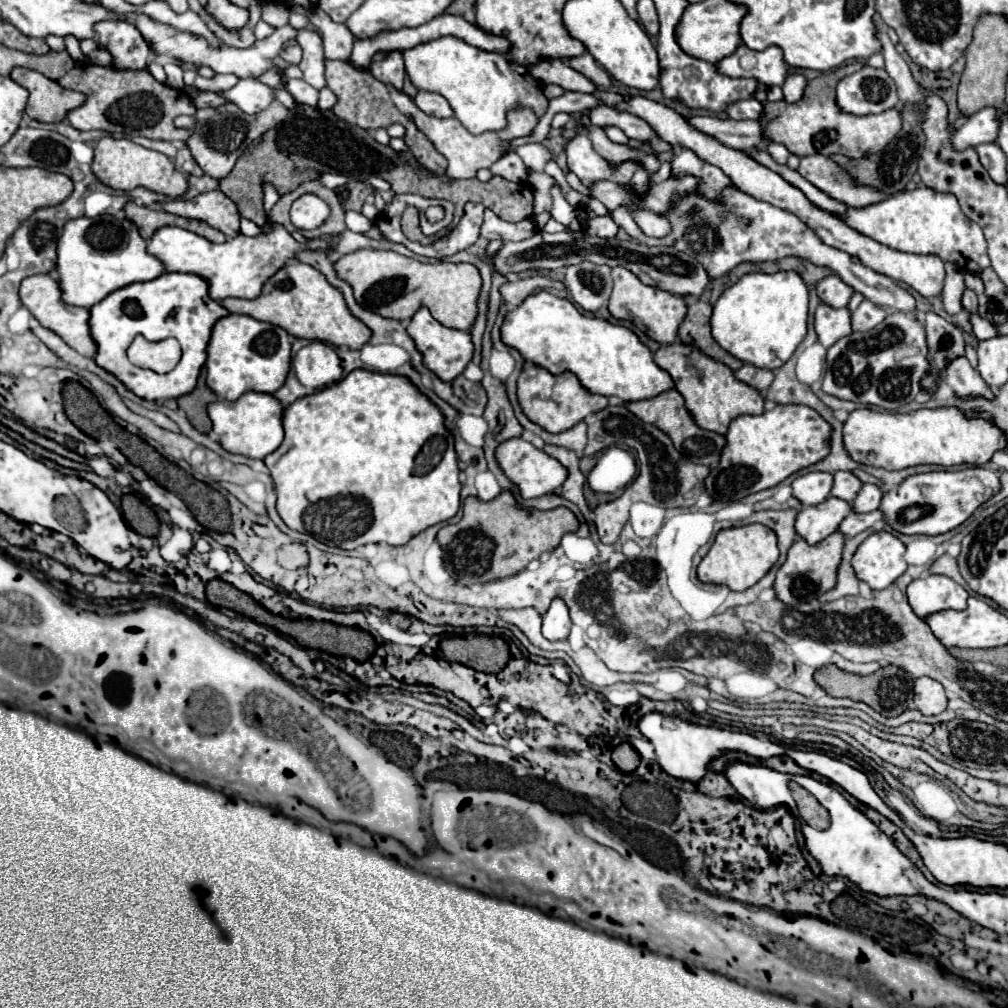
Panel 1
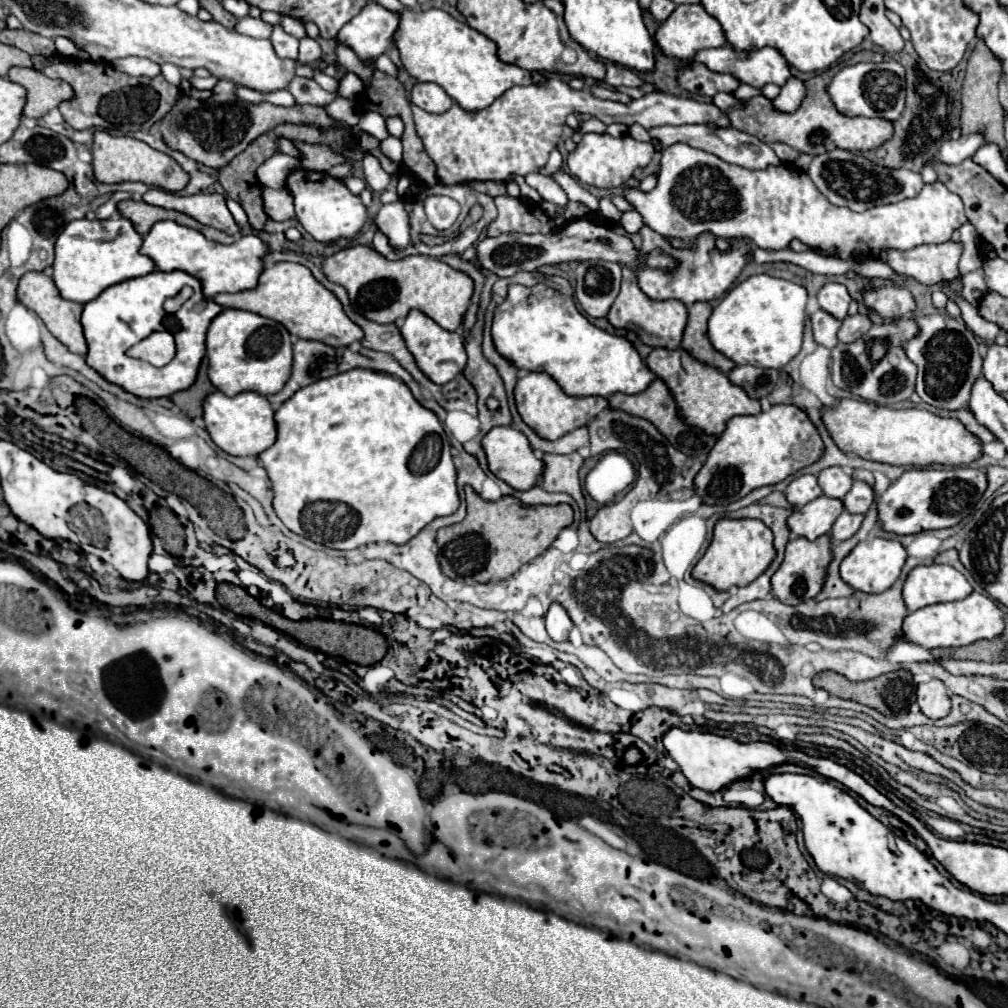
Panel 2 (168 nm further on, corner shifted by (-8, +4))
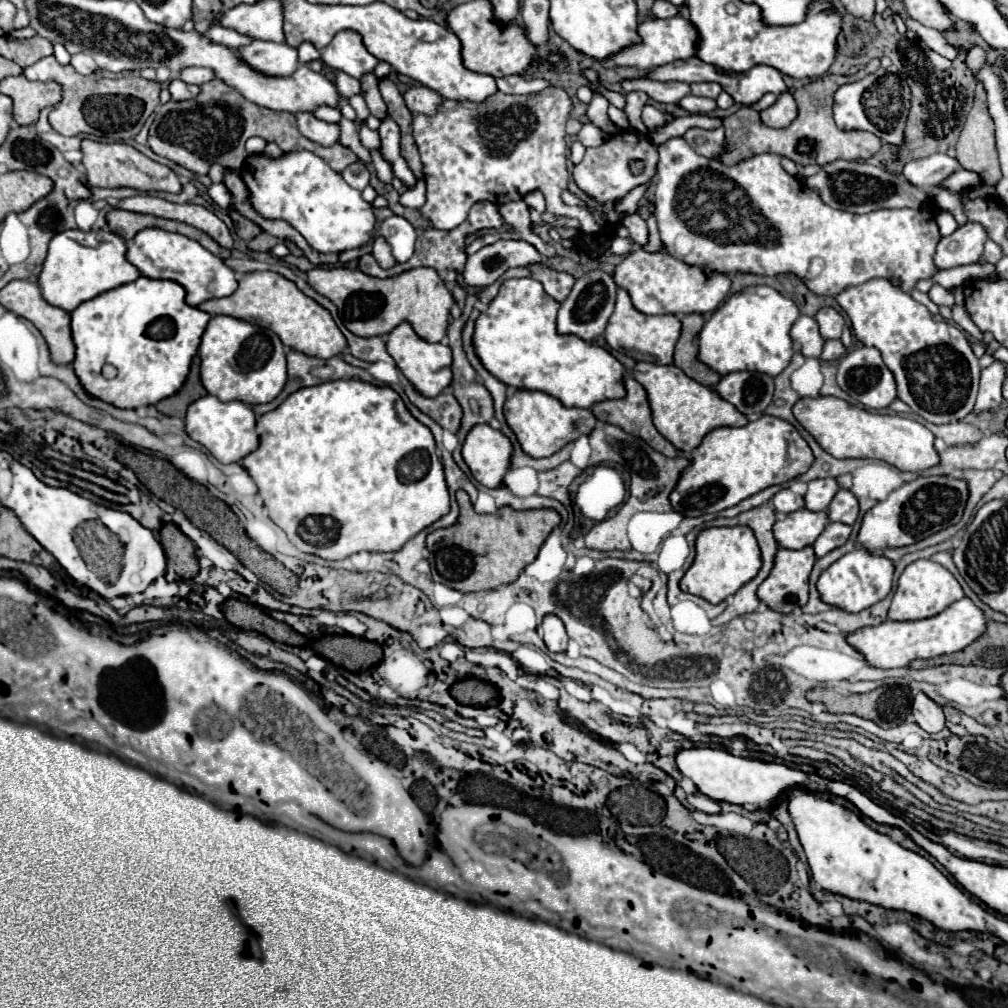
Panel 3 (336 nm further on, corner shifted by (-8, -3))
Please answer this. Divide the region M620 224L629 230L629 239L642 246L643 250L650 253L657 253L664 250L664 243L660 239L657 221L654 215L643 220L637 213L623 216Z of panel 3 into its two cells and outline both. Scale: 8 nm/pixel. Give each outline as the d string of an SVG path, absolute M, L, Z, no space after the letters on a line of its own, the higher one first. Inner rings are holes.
M637 213L623 216L620 224L629 230L629 239L639 246L644 246L648 242L647 223Z
M654 215L645 220L648 230L648 242L642 246L643 250L650 253L657 253L664 250L664 243L660 239L657 221Z

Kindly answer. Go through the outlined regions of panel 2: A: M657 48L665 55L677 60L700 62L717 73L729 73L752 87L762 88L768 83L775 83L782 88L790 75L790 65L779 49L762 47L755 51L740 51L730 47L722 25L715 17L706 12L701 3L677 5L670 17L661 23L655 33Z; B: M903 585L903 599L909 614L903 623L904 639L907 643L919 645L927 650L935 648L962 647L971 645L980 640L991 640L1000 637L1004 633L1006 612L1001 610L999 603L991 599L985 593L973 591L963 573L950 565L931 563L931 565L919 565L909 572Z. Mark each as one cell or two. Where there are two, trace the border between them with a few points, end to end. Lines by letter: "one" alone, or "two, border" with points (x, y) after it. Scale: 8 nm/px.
A: two, border (727, 44), (703, 48), (689, 60)
B: two, border (973, 591), (957, 600), (935, 602), (909, 612)

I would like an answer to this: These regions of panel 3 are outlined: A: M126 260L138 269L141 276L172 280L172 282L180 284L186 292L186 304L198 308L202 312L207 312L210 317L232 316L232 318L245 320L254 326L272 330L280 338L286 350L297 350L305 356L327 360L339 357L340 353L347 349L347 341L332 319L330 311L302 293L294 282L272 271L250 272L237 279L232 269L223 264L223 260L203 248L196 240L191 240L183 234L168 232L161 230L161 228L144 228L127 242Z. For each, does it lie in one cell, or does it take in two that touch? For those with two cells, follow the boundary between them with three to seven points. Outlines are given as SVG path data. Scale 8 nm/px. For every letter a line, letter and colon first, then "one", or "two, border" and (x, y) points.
A: two, border (238, 279), (237, 286), (232, 293), (221, 297), (205, 299), (194, 306)

